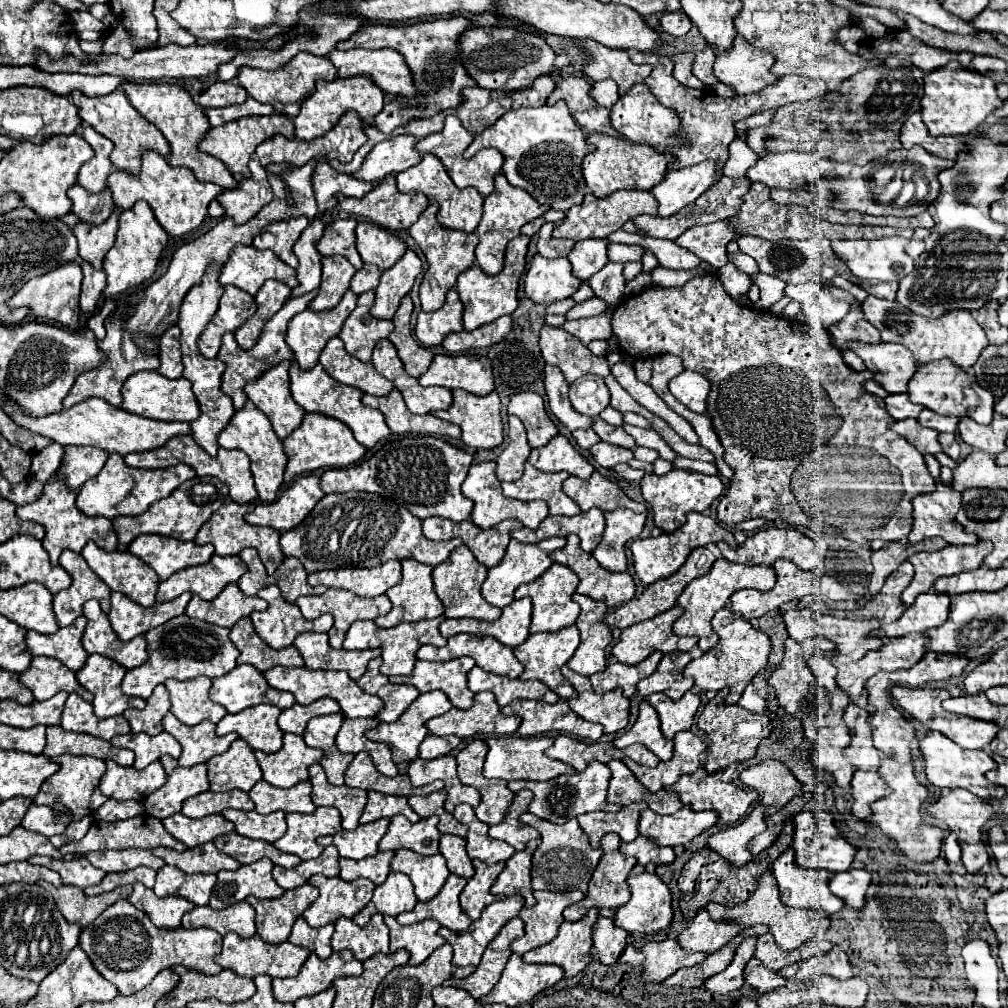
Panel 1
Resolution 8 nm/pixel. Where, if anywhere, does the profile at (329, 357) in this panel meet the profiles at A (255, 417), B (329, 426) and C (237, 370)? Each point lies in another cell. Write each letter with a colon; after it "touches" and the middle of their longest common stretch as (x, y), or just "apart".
A: apart
B: apart
C: apart

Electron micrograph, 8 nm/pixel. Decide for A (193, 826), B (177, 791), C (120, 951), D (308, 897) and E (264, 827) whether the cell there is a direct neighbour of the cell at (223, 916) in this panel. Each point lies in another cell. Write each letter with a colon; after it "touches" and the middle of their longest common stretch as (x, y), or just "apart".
A: apart
B: apart
C: touches (203, 926)
D: touches (255, 914)
E: apart

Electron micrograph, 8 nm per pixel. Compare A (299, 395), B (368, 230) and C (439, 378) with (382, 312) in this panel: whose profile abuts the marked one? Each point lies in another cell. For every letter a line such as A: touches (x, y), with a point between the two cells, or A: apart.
A: apart
B: touches (396, 262)
C: apart

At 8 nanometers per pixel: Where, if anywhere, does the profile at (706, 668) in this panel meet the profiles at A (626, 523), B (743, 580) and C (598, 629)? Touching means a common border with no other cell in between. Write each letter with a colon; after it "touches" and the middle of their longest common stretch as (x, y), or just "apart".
A: apart
B: touches (714, 631)
C: apart

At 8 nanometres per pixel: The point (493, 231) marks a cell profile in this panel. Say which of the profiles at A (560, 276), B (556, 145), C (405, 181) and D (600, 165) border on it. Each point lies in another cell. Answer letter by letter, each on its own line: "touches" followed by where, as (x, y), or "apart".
A: apart
B: touches (524, 191)
C: touches (481, 215)
D: apart

